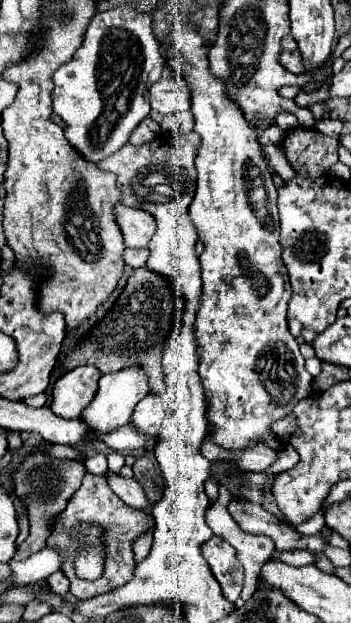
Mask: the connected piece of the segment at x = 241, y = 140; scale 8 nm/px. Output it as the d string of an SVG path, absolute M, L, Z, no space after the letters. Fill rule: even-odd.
M174 24L172 30L168 32L168 42L170 42L170 50L166 52L168 54L168 64L170 68L184 80L184 84L190 88L190 112L194 116L194 132L200 136L200 148L196 152L196 172L198 172L198 182L196 182L196 194L194 194L194 200L190 204L190 220L194 222L196 230L198 230L198 236L204 244L204 252L200 254L200 268L202 268L202 304L200 304L200 310L198 310L198 316L196 316L196 324L194 324L194 334L198 338L198 356L200 356L200 378L202 378L202 384L204 384L204 390L206 390L206 416L208 420L214 424L214 432L208 434L208 438L224 448L232 448L232 450L244 450L244 448L250 448L250 446L256 446L256 440L266 436L268 434L268 428L272 424L272 420L280 420L280 416L286 416L288 412L292 412L294 404L300 402L302 398L310 396L312 394L312 376L306 372L304 368L304 356L300 354L298 350L298 342L294 340L294 336L290 334L288 330L288 320L286 320L286 308L288 308L288 296L290 296L290 288L288 288L288 278L284 274L284 262L280 258L280 242L278 242L278 232L280 232L280 220L278 220L278 208L276 208L276 186L272 182L272 172L268 168L268 164L264 162L264 156L262 156L262 150L260 150L260 144L258 144L258 134L254 128L250 128L244 112L240 110L240 106L226 94L226 86L220 78L212 76L210 72L210 64L208 64L208 46L206 42L200 38L200 34L196 32L196 28L192 24ZM254 188L264 188L266 192L266 202L264 204L256 204L252 202L250 194Z

